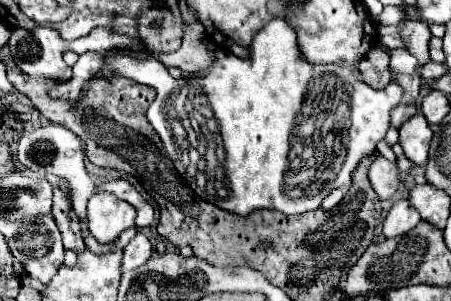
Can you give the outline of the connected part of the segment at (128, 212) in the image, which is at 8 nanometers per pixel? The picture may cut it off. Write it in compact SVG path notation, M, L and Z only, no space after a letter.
M95 191L87 203L87 223L99 243L109 243L135 225L135 207L113 193Z

